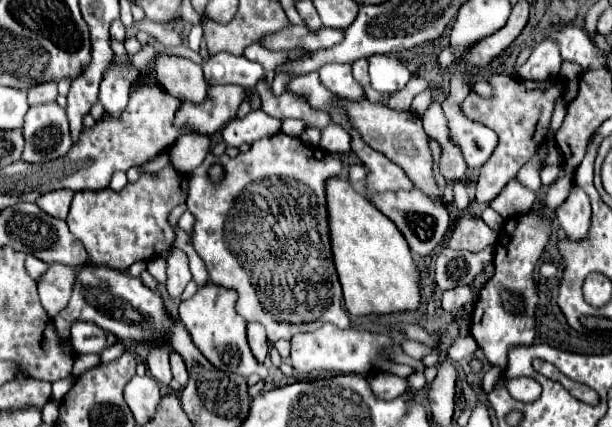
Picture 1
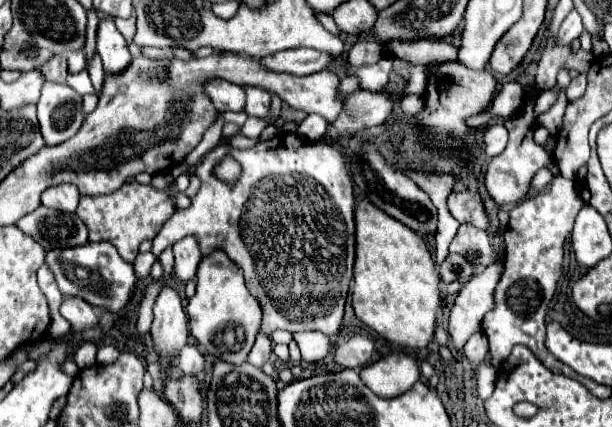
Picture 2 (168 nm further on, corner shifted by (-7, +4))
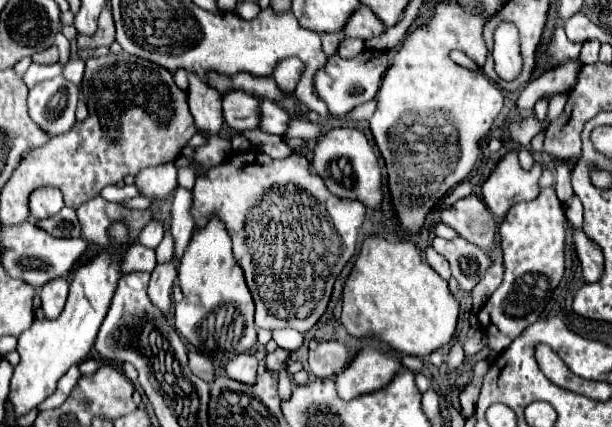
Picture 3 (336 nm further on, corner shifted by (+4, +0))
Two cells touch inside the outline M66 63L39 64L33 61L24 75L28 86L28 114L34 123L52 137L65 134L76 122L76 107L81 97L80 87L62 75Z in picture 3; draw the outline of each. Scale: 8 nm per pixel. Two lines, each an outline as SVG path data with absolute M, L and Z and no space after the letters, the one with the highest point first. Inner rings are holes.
M33 61L27 72L25 72L25 85L28 86L28 89L31 89L35 84L56 78L62 75L64 67L66 67L66 63L62 63L62 61L56 61L53 64L39 64Z
M57 76L28 89L28 114L52 137L65 134L76 122L80 87Z

